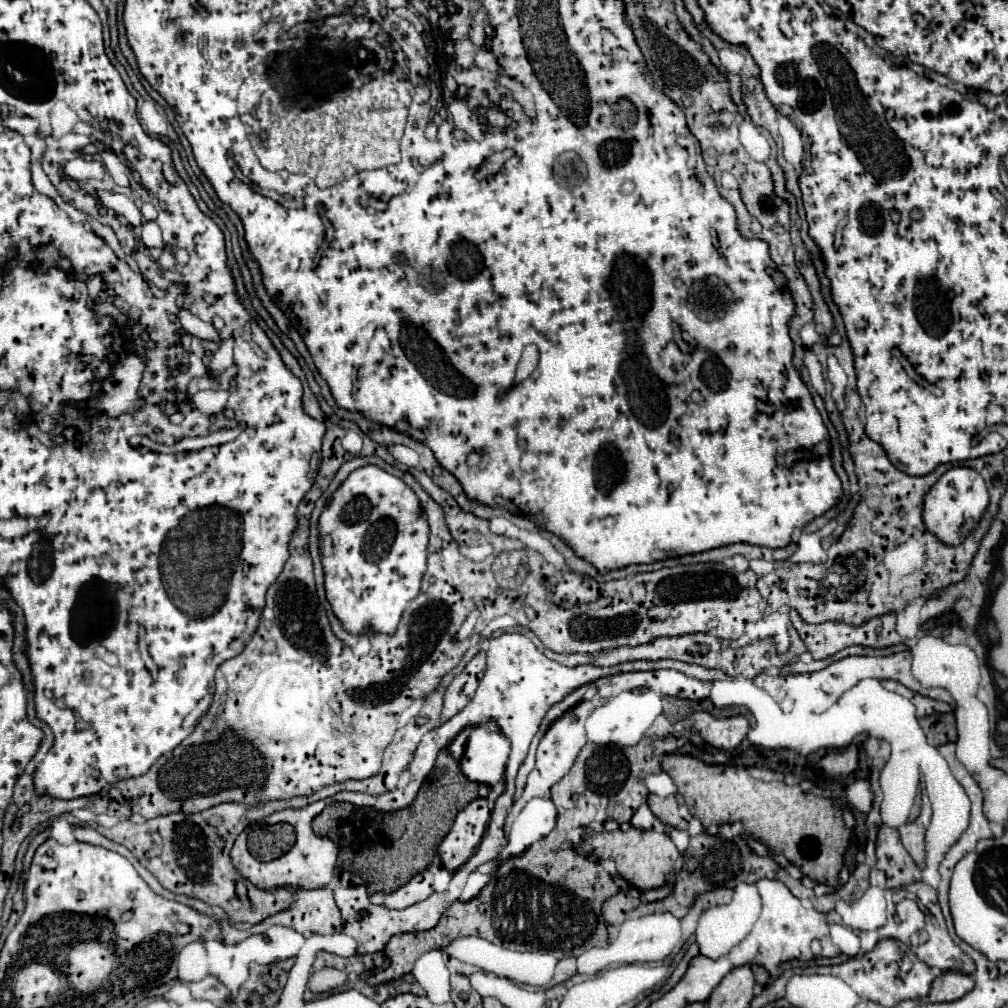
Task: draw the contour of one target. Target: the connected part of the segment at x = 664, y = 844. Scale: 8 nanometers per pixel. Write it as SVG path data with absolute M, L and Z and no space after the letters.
M633 826L627 832L623 830L589 832L589 836L583 842L583 848L585 852L595 852L599 860L613 860L617 864L619 876L623 876L639 890L651 890L663 886L665 874L673 872L675 862L679 858L679 850L667 834L655 830L639 830Z

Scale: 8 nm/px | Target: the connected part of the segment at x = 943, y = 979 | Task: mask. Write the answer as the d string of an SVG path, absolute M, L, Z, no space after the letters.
M949 970L939 974L933 980L931 992L929 992L929 1000L931 1002L951 1002L961 998L963 994L967 994L973 988L973 978L969 974L963 974L959 970Z

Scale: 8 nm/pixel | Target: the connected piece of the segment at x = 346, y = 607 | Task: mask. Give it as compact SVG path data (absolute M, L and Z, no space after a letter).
M377 466L357 468L339 486L339 490L325 506L319 518L319 532L321 532L319 548L325 570L327 600L331 602L333 612L341 620L343 628L349 630L351 634L361 632L393 634L397 630L405 606L419 594L421 578L427 568L429 526L415 492L401 478Z

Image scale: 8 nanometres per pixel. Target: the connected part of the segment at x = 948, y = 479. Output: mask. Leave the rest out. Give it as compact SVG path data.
M955 466L955 468L949 468L931 486L929 494L925 494L925 500L923 500L923 522L925 522L925 528L933 536L937 536L943 544L957 546L977 526L977 522L983 516L987 504L989 504L989 494L987 494L987 486L985 486L985 480L981 478L981 474L975 472L973 468Z

